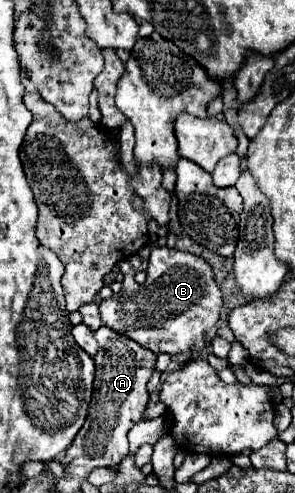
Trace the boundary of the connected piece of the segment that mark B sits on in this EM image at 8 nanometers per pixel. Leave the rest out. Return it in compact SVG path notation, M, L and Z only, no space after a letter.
M151 241L149 261L159 265L151 265L151 271L147 269L147 281L143 285L135 283L133 275L127 275L123 279L123 289L111 299L105 299L99 303L103 325L133 339L141 347L147 347L155 355L159 353L179 355L183 351L203 351L207 347L207 331L219 323L219 315L223 309L223 293L215 281L213 267L205 259L193 253L159 247L155 241Z

